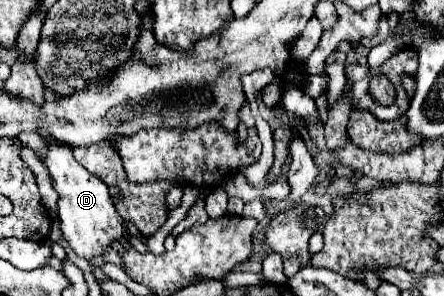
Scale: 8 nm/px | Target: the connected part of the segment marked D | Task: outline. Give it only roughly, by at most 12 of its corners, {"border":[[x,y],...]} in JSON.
{"border":[[49,144],[63,238],[79,258],[125,240],[107,184]]}

